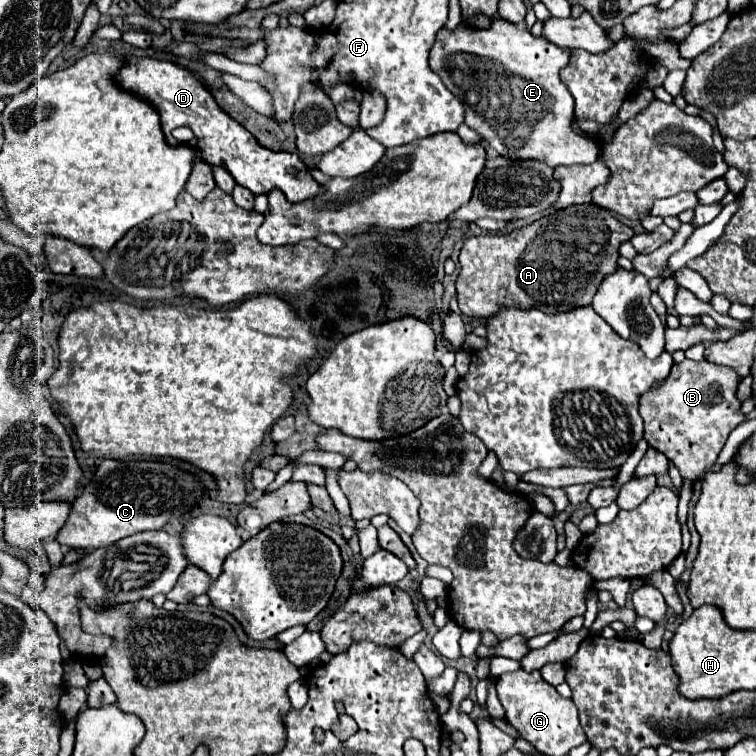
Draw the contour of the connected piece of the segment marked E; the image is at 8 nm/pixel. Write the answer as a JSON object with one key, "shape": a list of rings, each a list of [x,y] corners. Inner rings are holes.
{"shape":[[[498,18],[490,30],[466,30],[462,22],[454,32],[442,28],[430,50],[430,68],[442,78],[454,96],[462,98],[466,106],[466,124],[500,156],[518,160],[542,158],[542,162],[552,168],[560,164],[592,164],[600,154],[600,146],[594,138],[584,138],[572,132],[570,122],[574,118],[574,98],[560,80],[560,70],[570,62],[570,54],[568,48],[556,46],[546,38],[536,38],[526,28]]]}

